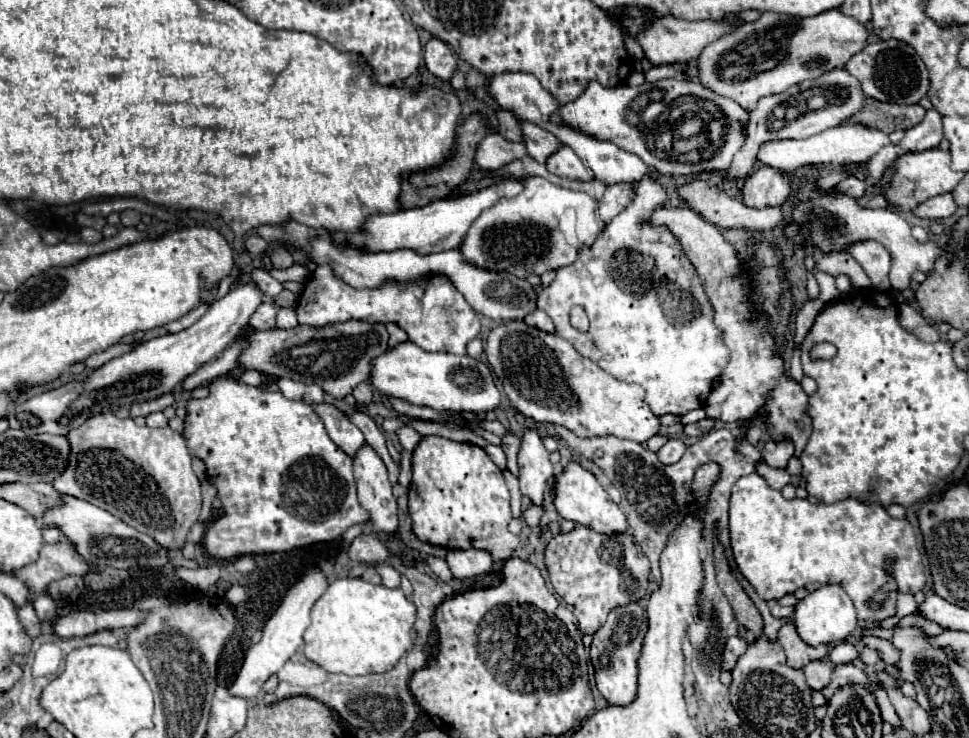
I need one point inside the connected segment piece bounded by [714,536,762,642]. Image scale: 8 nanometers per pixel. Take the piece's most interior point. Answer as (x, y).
(747, 614)

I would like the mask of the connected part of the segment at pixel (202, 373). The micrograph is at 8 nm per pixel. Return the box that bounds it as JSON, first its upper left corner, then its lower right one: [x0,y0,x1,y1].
[182,338,248,391]

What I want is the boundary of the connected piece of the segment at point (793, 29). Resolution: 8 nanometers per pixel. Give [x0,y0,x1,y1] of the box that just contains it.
[698,10,868,110]

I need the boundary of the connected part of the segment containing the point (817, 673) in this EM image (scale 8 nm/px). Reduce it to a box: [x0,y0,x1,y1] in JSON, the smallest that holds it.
[804,660,832,690]

